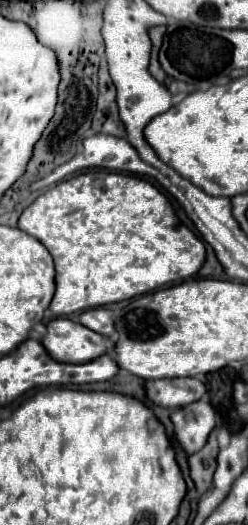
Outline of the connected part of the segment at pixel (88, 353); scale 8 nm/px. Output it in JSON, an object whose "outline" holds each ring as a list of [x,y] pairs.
{"outline":[[[61,317],[47,325],[47,335],[41,343],[49,355],[61,363],[89,363],[115,347],[105,335]]]}

